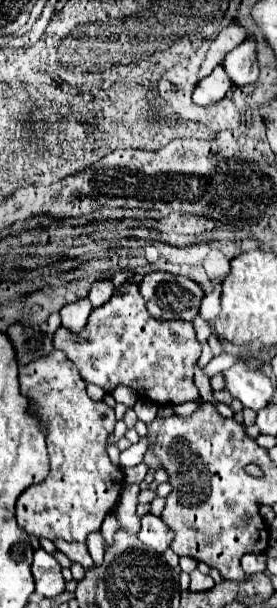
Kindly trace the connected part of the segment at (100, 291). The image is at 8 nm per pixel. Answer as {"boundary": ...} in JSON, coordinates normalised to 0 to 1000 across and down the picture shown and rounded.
{"boundary":[[[372,457],[372,461],[343,461],[343,464],[329,467],[321,493],[329,493],[336,507],[350,507],[350,503],[379,500],[401,487],[408,487],[408,461]]]}

